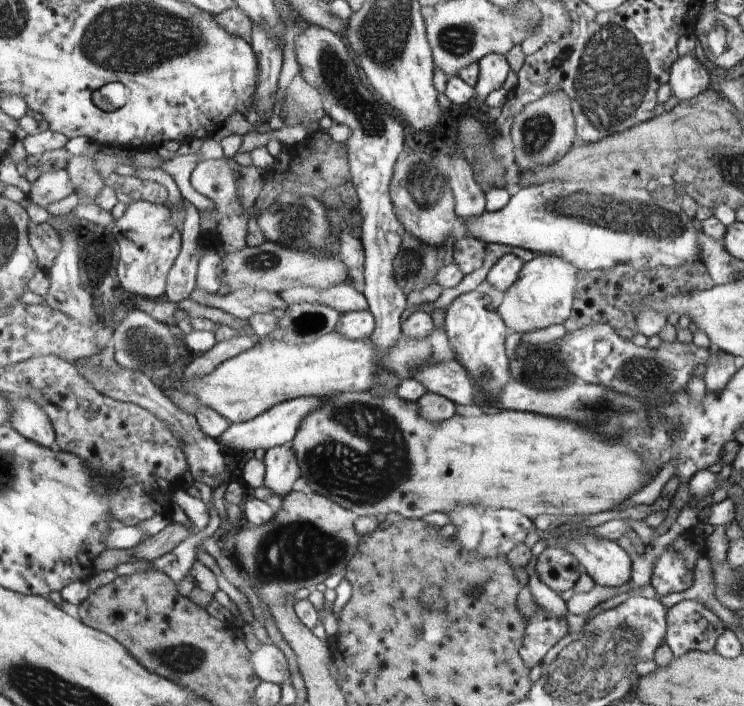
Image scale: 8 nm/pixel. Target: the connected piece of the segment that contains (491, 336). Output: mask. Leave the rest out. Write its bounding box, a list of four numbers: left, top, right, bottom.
[445,291,512,414]

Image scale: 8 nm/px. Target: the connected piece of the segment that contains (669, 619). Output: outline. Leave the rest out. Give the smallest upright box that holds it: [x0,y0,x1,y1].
[665,600,725,658]

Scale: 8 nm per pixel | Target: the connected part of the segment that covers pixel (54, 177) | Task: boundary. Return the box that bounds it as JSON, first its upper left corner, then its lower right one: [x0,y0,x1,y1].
[27,168,75,207]

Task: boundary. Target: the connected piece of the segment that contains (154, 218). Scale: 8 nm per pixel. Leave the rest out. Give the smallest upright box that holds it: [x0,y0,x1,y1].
[111,200,182,300]

